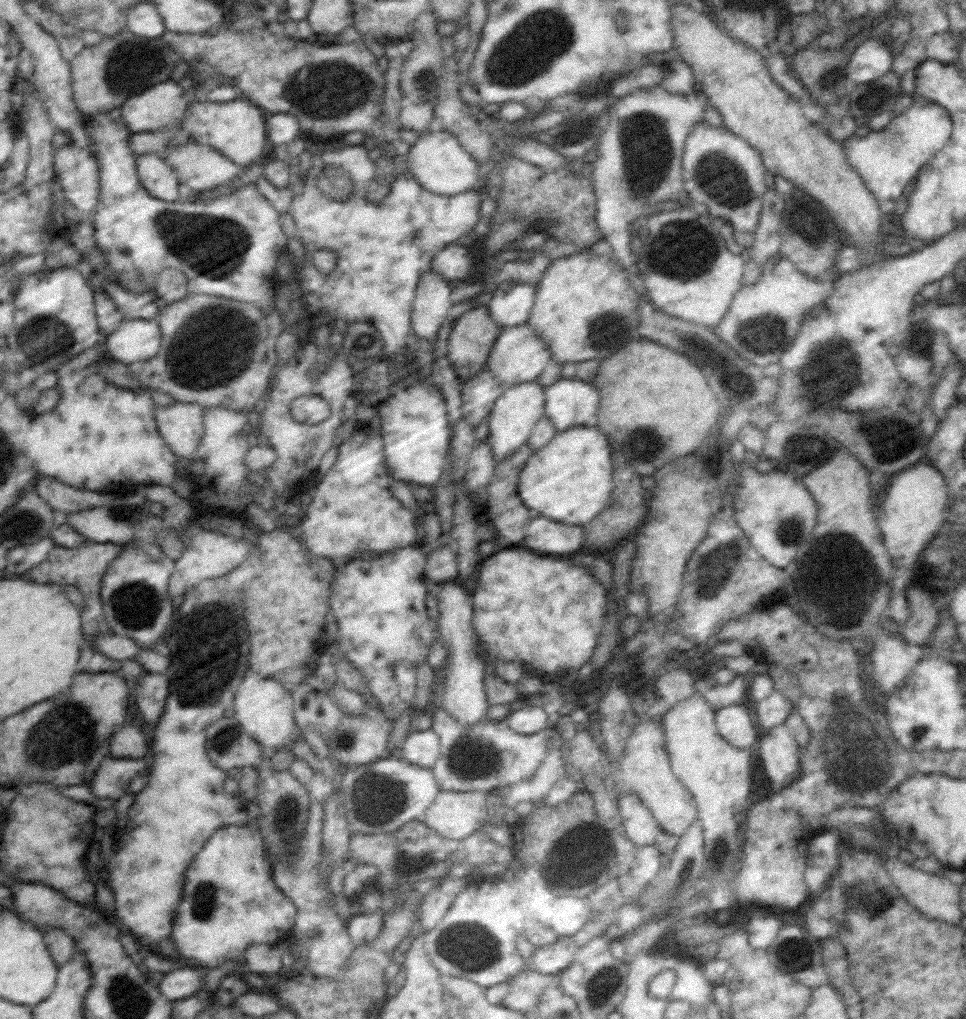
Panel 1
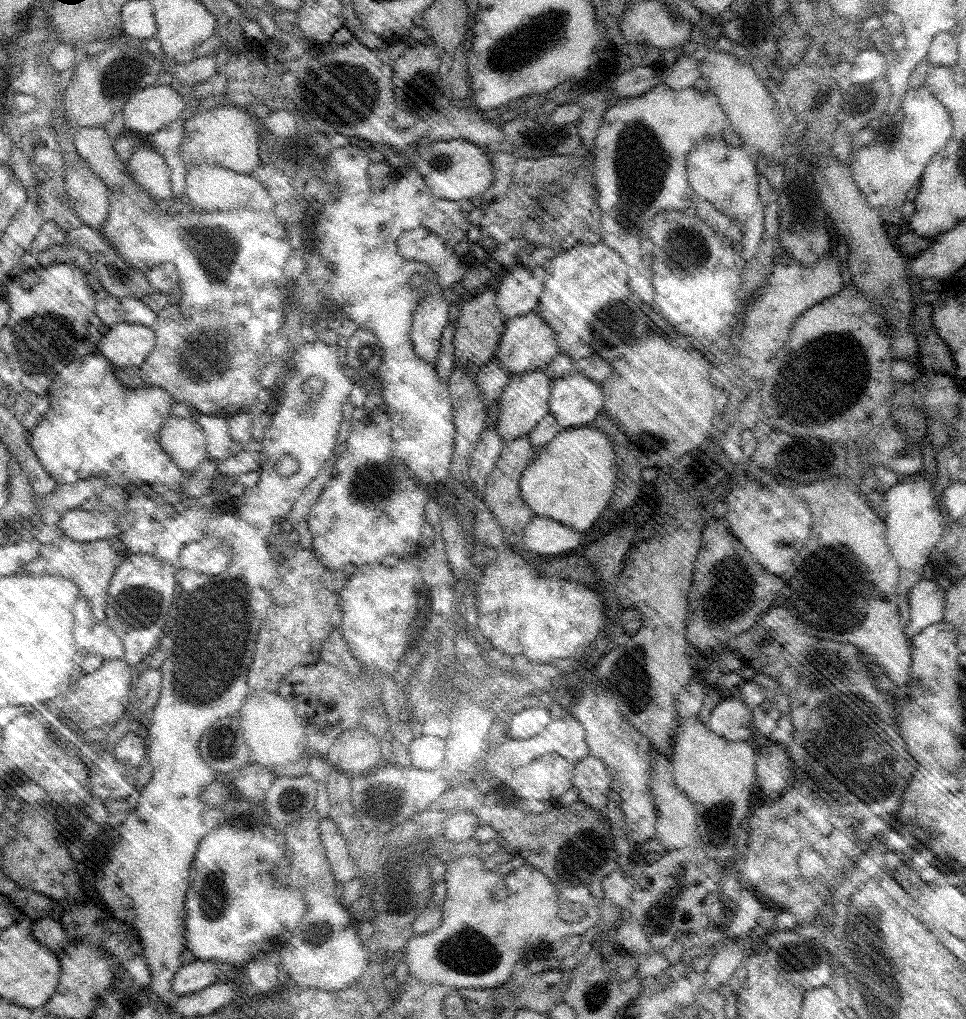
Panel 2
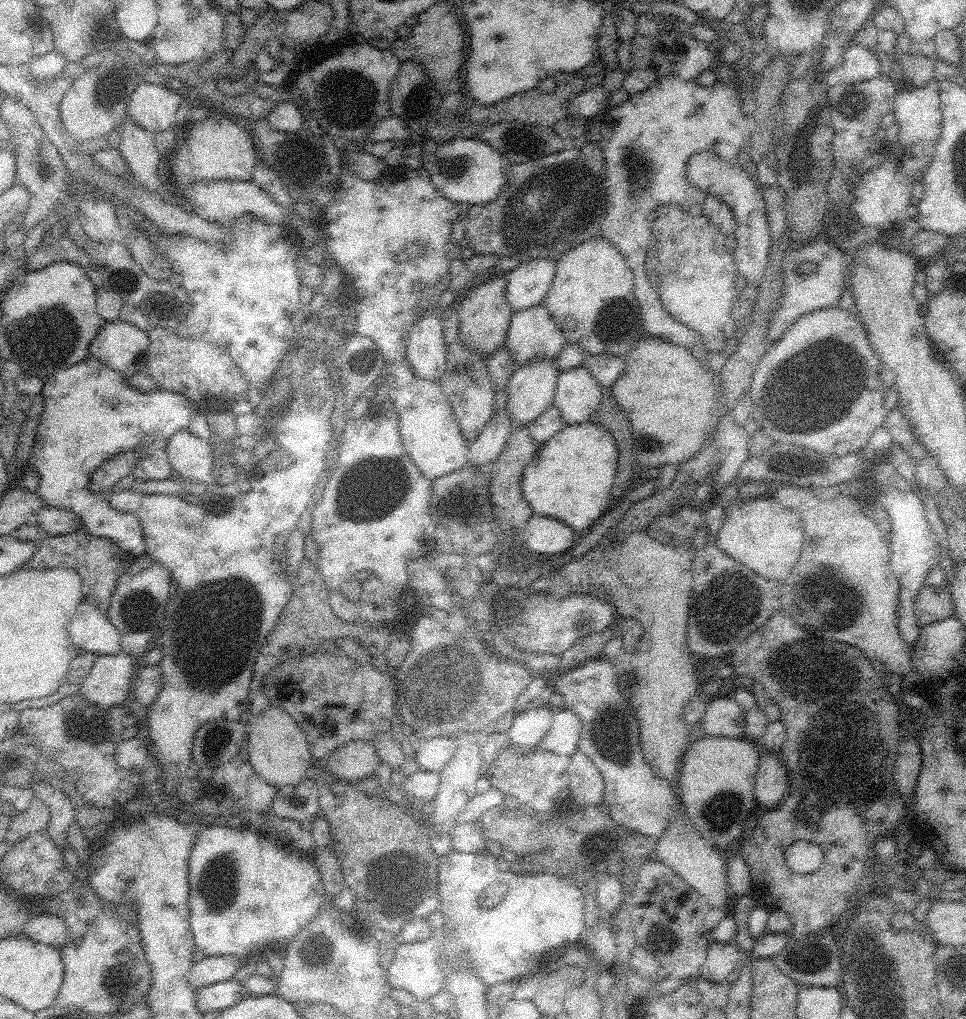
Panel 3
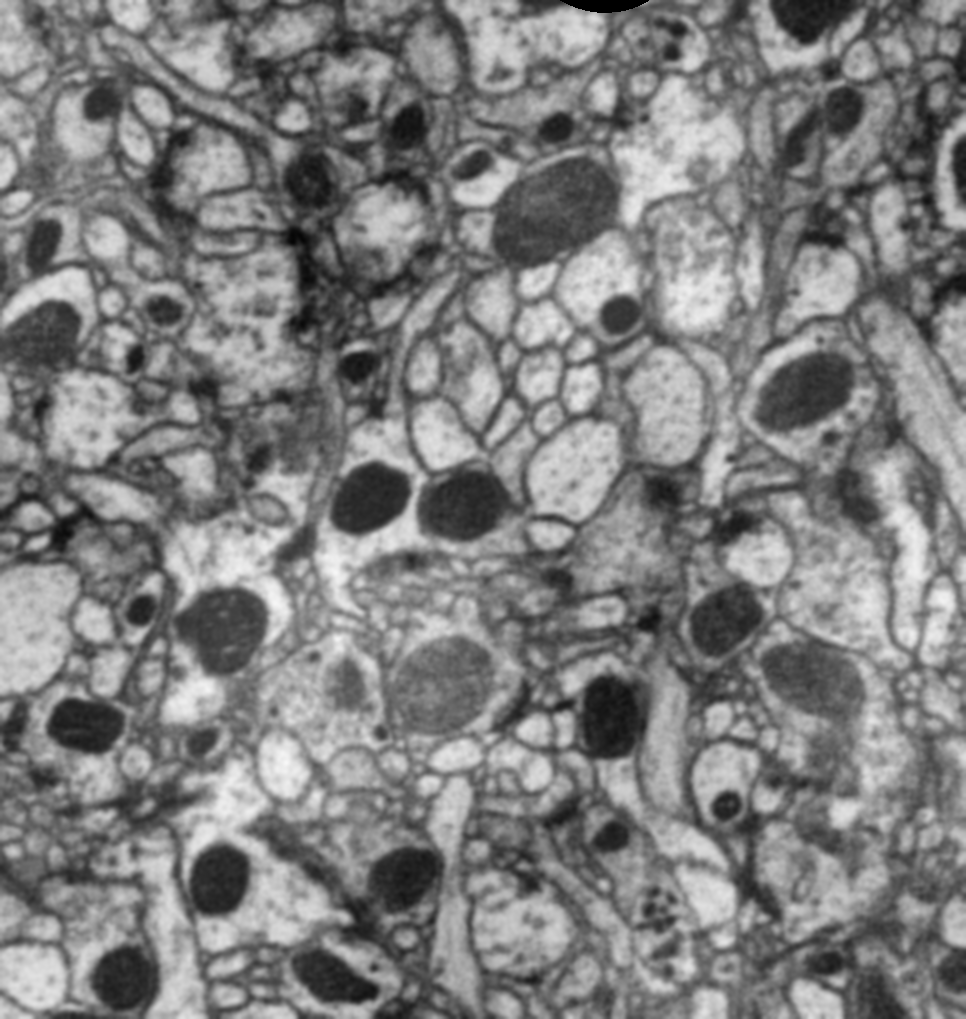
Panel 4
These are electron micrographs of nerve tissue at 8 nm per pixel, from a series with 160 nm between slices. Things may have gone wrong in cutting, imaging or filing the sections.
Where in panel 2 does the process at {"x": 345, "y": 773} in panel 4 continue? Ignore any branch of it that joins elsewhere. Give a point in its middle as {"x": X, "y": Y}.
{"x": 356, "y": 750}

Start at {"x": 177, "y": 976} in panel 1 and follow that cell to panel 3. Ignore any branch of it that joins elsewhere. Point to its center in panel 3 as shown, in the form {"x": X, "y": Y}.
{"x": 211, "y": 969}

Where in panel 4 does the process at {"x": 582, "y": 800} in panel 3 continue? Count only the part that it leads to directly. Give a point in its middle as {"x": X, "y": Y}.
{"x": 581, "y": 765}

